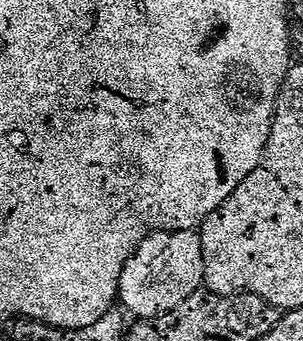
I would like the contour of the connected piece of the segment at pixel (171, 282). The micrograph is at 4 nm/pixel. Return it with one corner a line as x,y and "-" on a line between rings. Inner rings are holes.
158,231
149,239
141,241
140,248
124,266
118,299
129,316
136,315
132,317
140,321
157,319
160,315
178,309
178,305
186,301
190,287
187,277
180,275
184,271
184,263
180,260
184,255
184,243
180,239
183,238
179,234

